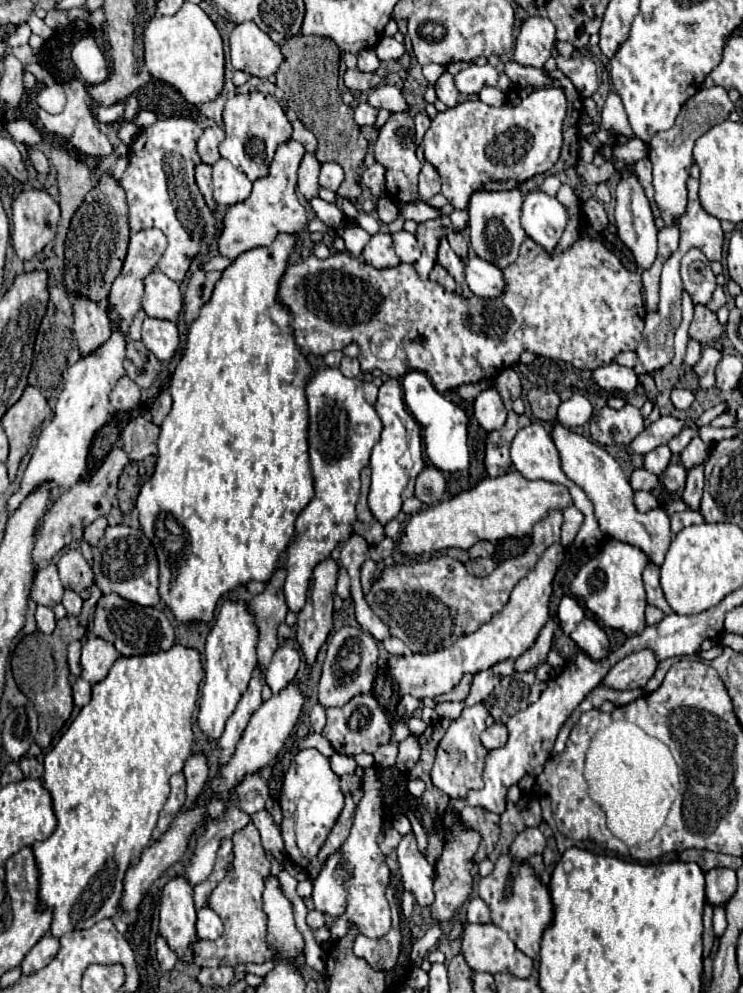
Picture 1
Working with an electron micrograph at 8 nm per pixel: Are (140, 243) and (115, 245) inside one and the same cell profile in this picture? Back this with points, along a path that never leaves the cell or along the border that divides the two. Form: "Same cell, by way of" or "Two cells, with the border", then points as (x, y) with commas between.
Two cells, with the border (106, 303), (111, 285), (122, 271), (129, 246), (130, 232)

